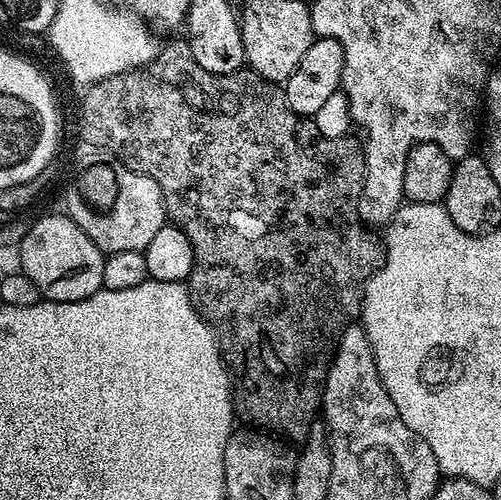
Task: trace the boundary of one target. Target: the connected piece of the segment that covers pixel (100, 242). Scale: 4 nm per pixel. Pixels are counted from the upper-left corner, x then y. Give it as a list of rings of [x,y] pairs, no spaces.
[[[108,163],[94,164],[82,173],[81,179],[78,179],[70,193],[70,203],[65,210],[72,222],[80,225],[80,229],[84,229],[84,233],[88,233],[90,240],[103,253],[145,252],[148,241],[152,241],[152,237],[156,237],[156,233],[160,233],[160,229],[167,226],[168,223],[166,202],[162,200],[160,185],[150,175],[142,175],[131,166],[124,169],[116,167],[118,171],[122,171],[122,175],[120,175],[122,181],[120,183],[112,183],[112,181],[110,183],[100,183],[100,177],[104,175],[104,165],[108,165]]]

